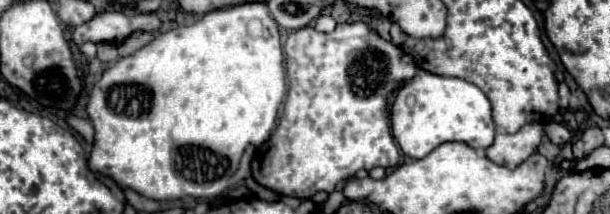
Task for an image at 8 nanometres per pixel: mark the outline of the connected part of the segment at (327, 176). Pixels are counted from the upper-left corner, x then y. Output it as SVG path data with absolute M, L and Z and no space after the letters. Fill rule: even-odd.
M365 23L337 25L333 33L319 33L313 27L303 27L289 35L283 49L289 93L277 129L269 141L259 147L259 153L253 159L253 179L279 195L311 197L317 191L331 193L339 181L359 169L395 167L399 163L399 147L389 131L387 97L401 81L411 79L417 73L411 57L397 45L381 39Z

